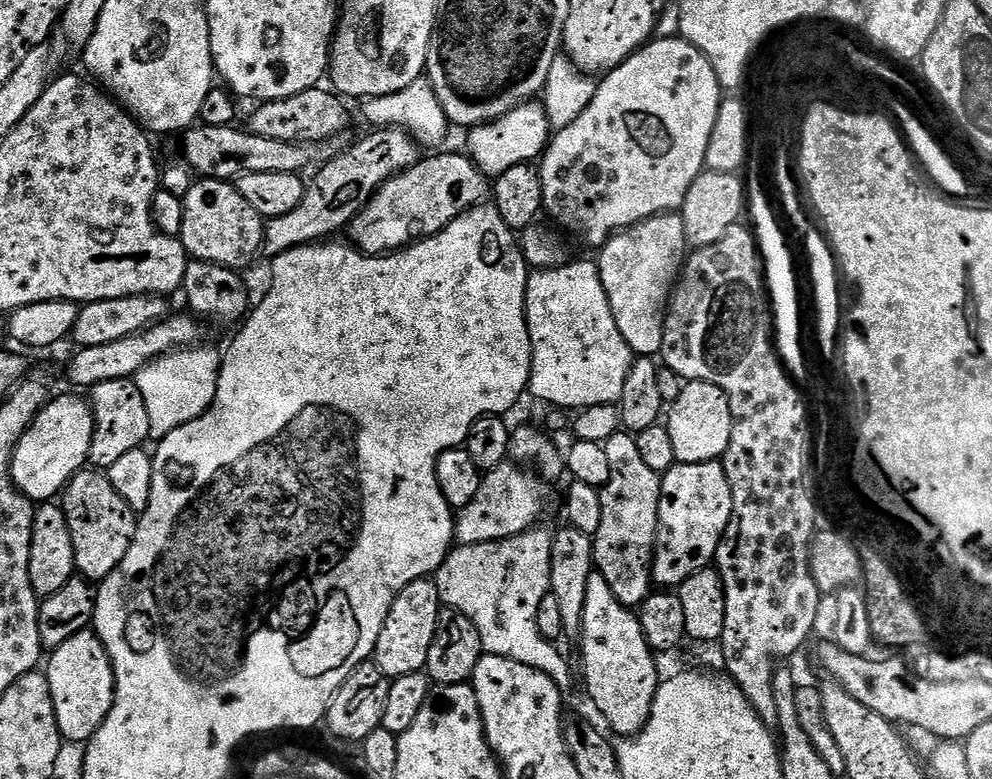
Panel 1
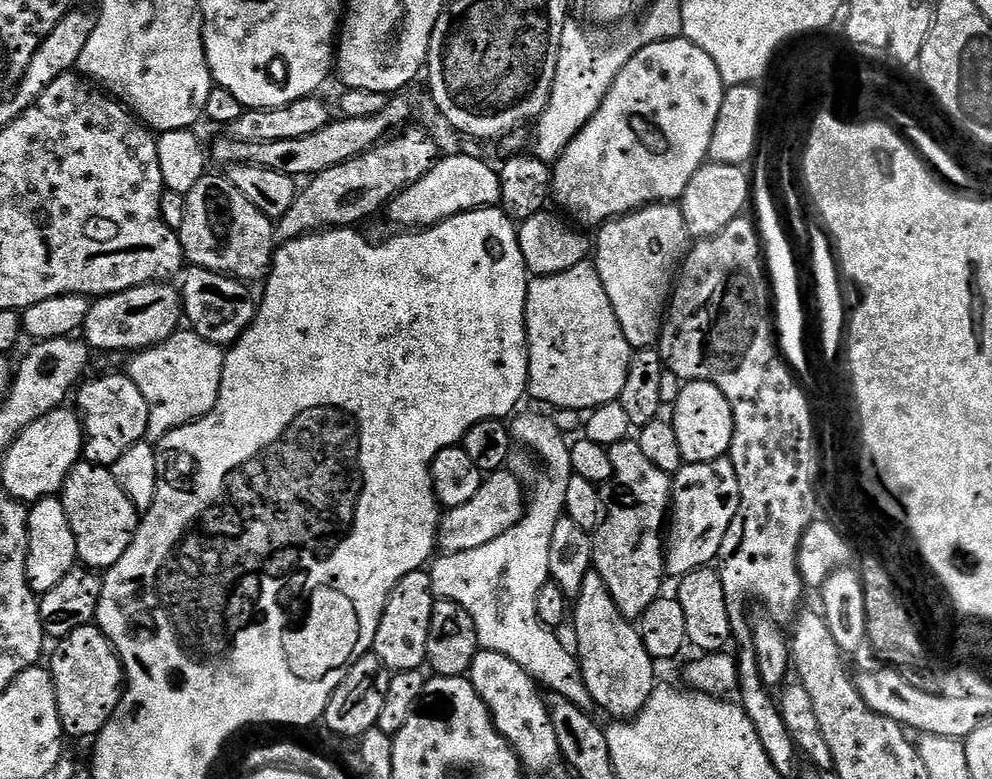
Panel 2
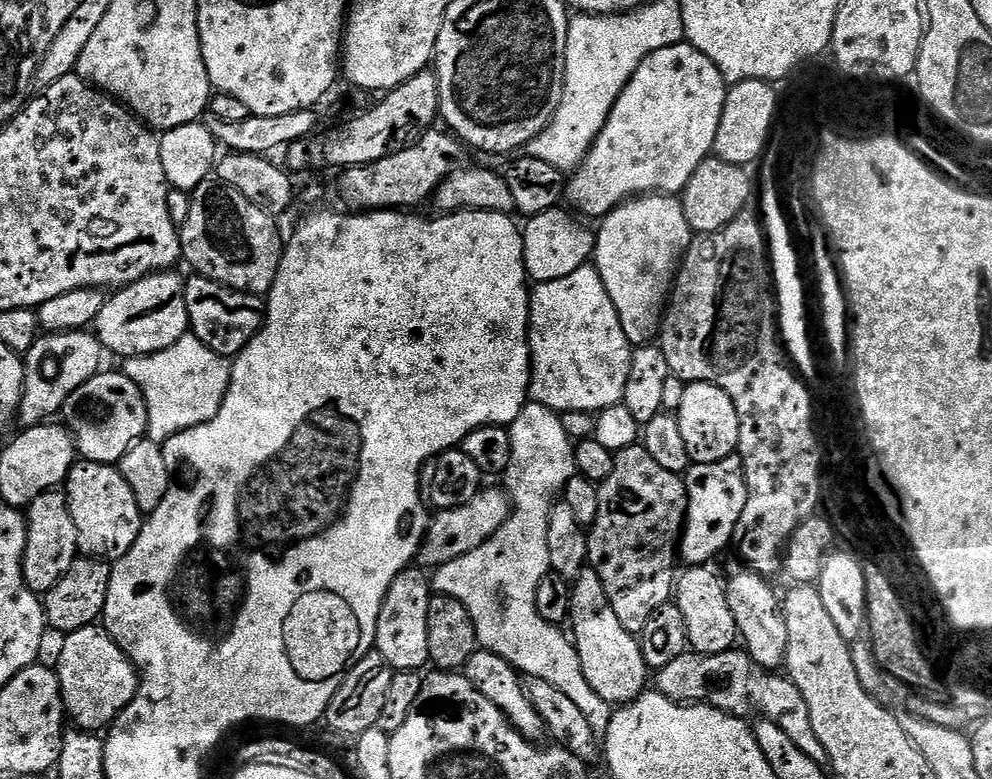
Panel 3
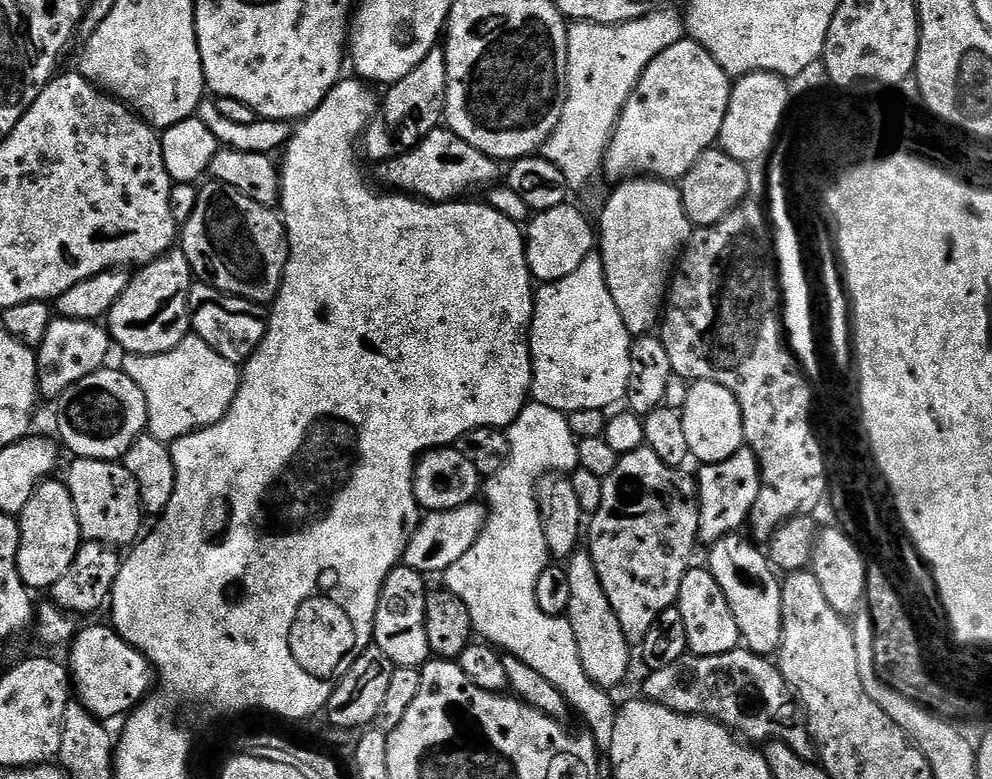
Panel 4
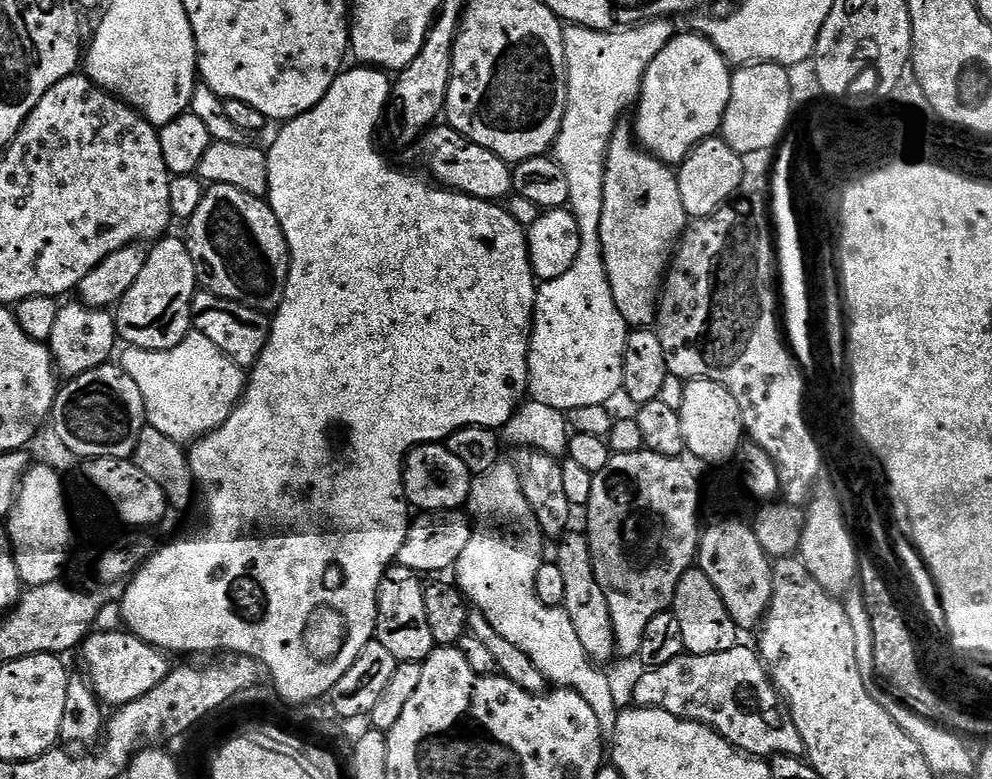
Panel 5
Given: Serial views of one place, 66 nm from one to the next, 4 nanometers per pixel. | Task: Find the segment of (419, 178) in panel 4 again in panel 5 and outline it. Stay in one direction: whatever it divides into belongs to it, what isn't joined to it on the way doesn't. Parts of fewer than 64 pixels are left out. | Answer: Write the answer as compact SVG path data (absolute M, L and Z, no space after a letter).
M433 126L424 133L424 164L432 171L431 179L437 185L451 188L476 200L504 202L513 195L512 169L508 161L498 158L494 150L486 150L486 146L478 146L478 142L470 142L466 134L454 130L450 126Z

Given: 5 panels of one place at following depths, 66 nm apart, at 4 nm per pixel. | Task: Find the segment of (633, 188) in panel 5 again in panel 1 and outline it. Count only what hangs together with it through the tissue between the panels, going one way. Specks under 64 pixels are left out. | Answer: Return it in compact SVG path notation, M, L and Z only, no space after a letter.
M679 214L652 216L649 220L638 222L633 228L626 228L609 238L608 243L599 249L598 267L602 286L606 290L606 298L610 298L610 310L614 310L614 322L618 322L618 330L622 330L622 338L637 356L660 356L660 347L664 337L664 317L668 314L668 302L672 299L672 289L689 255L690 245L686 238L686 230L682 226Z

